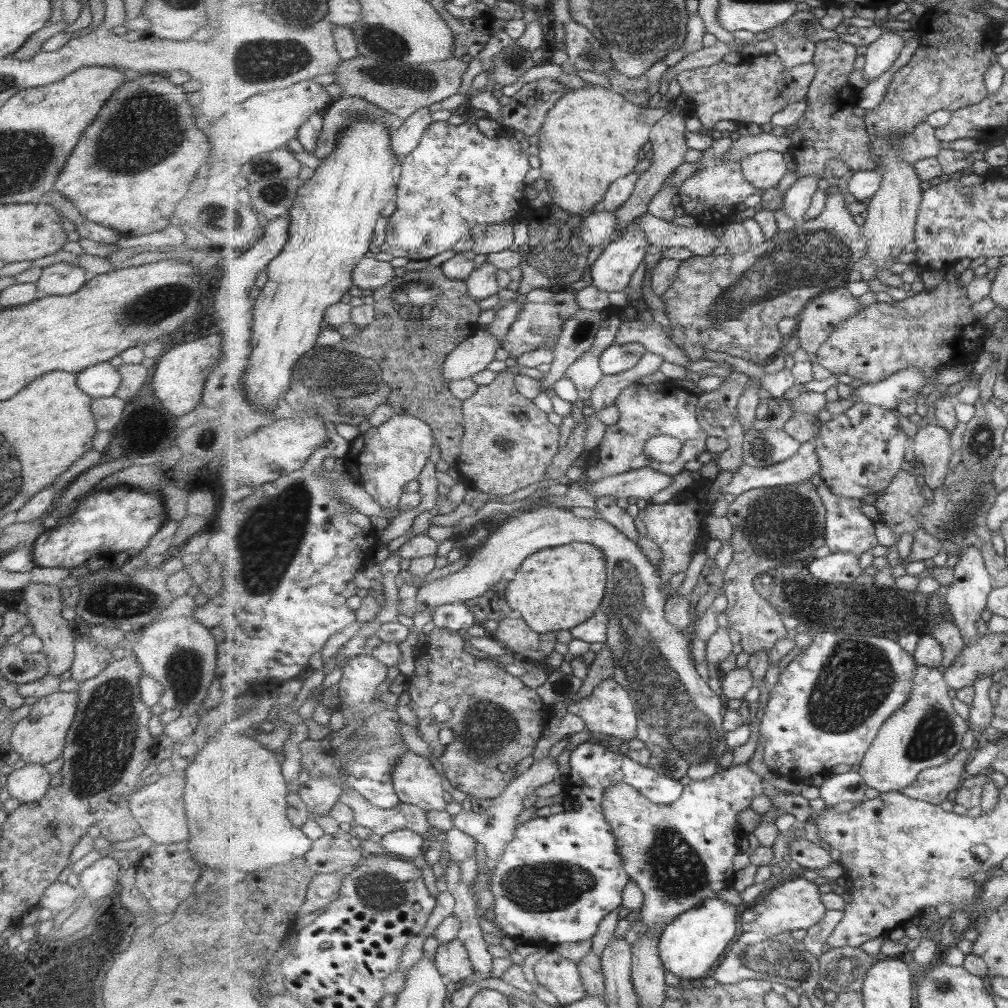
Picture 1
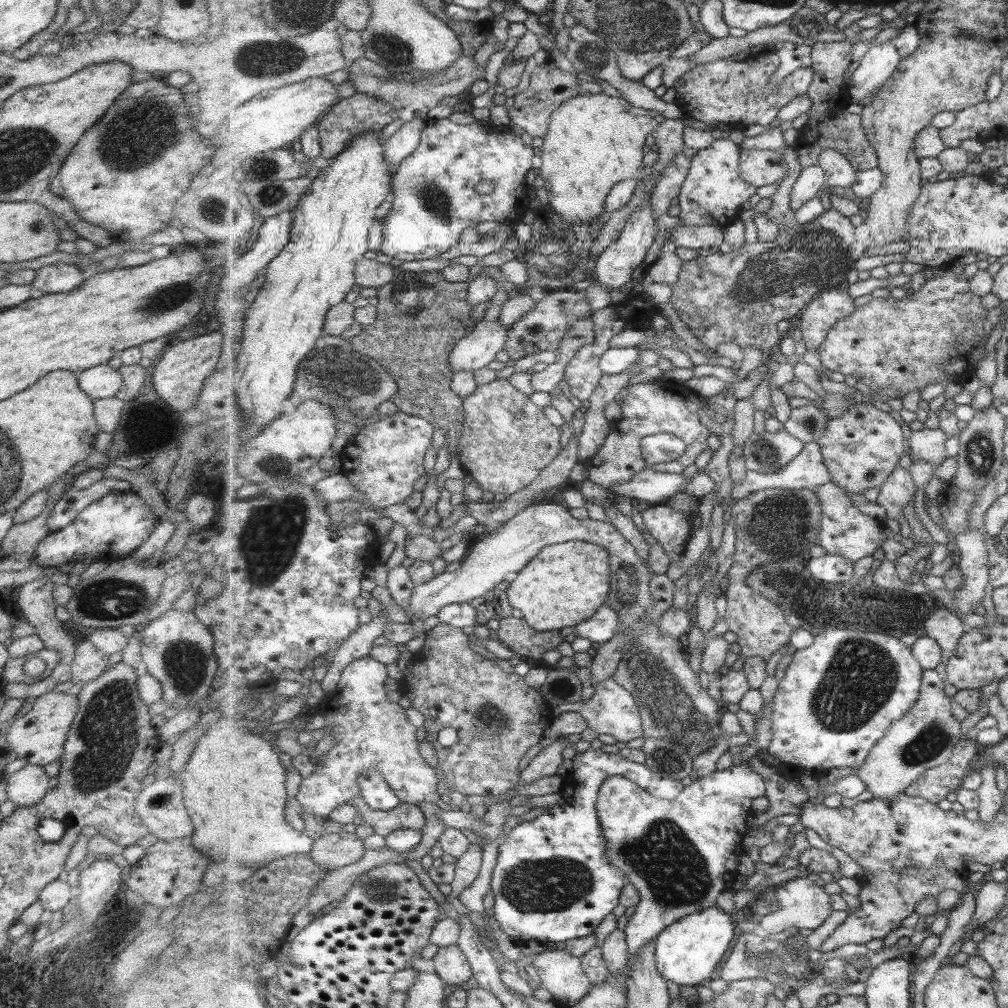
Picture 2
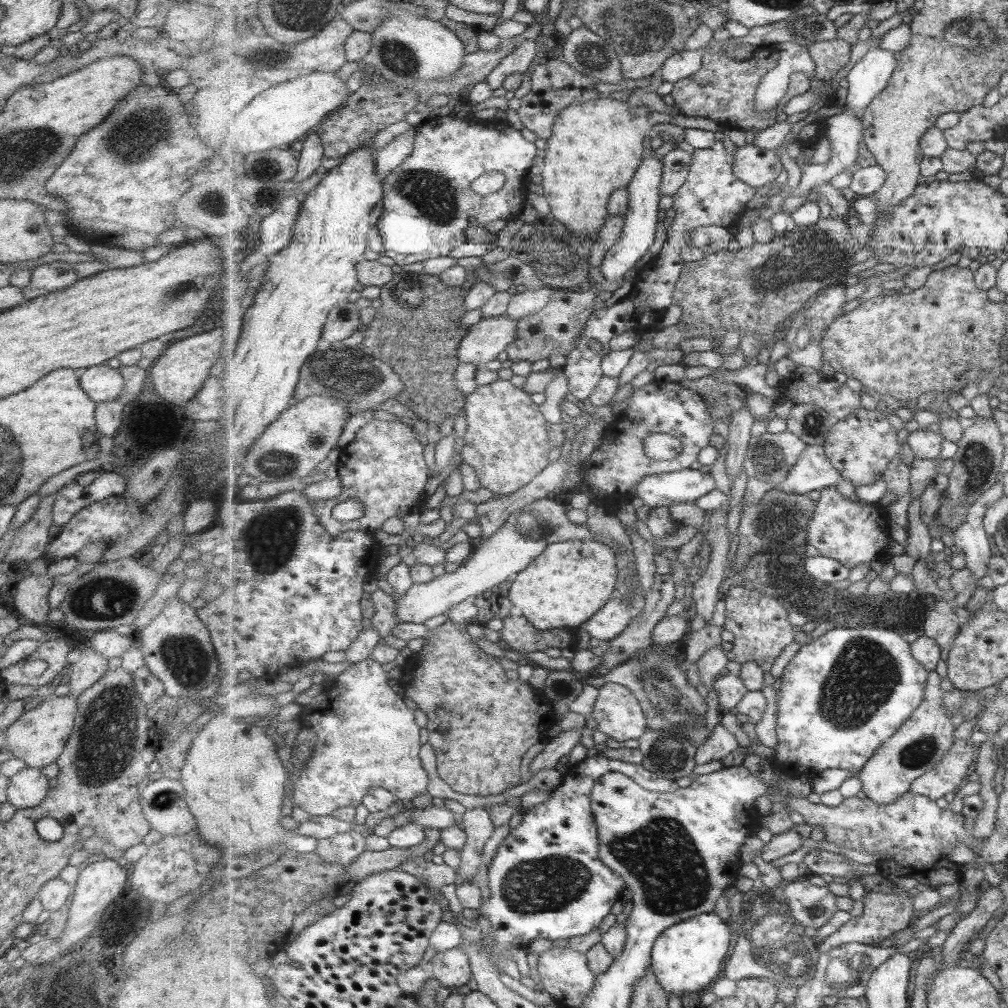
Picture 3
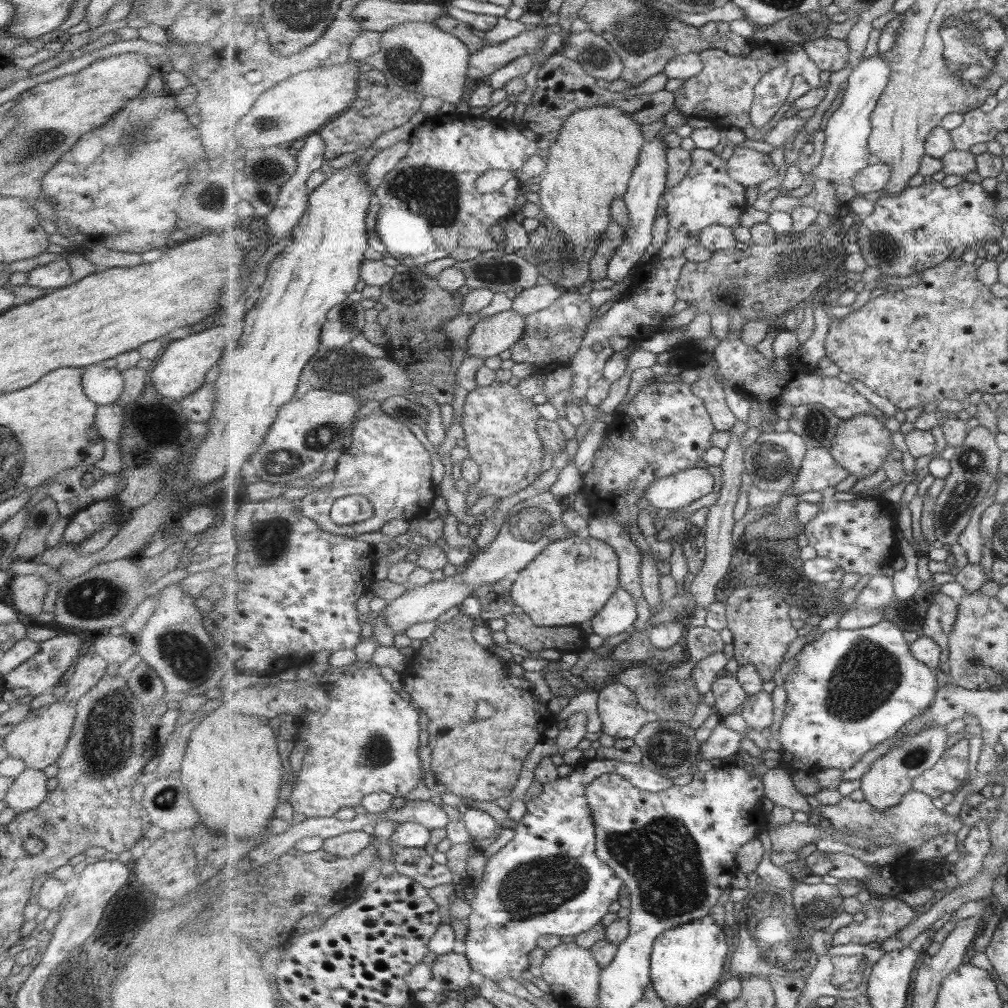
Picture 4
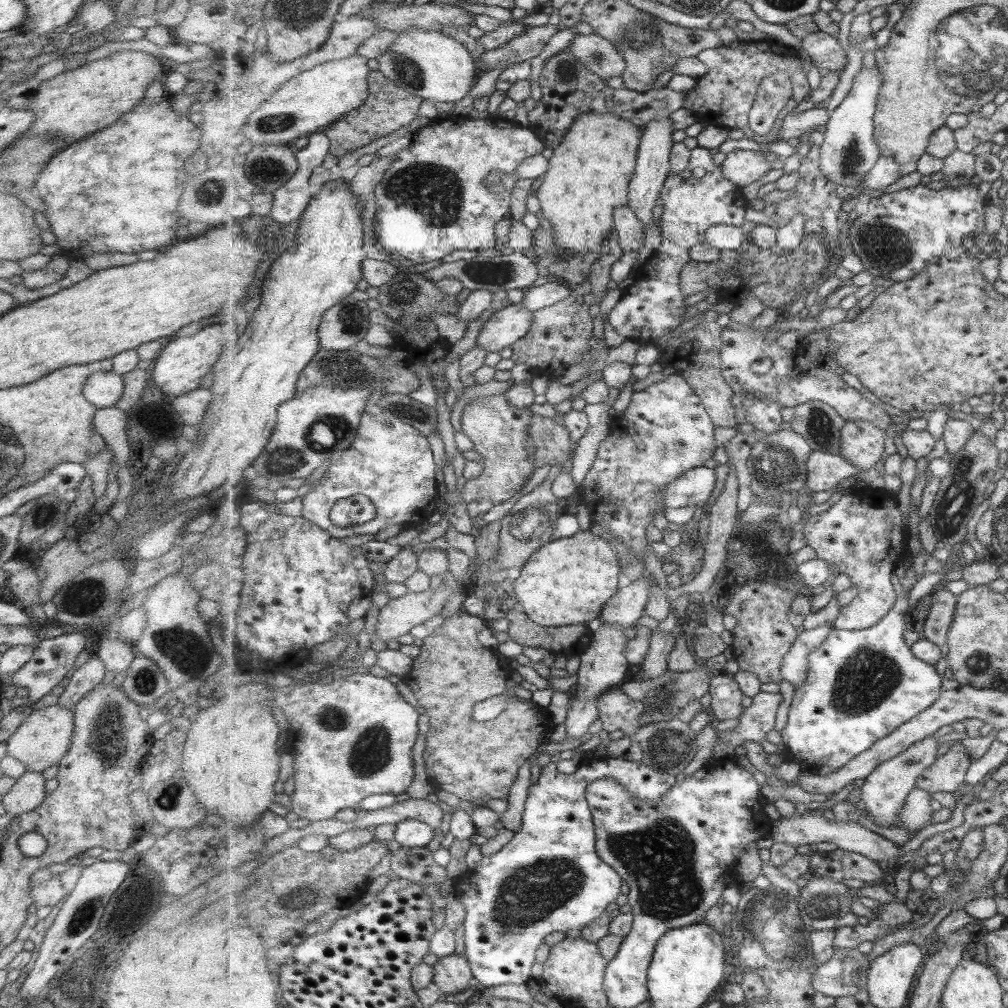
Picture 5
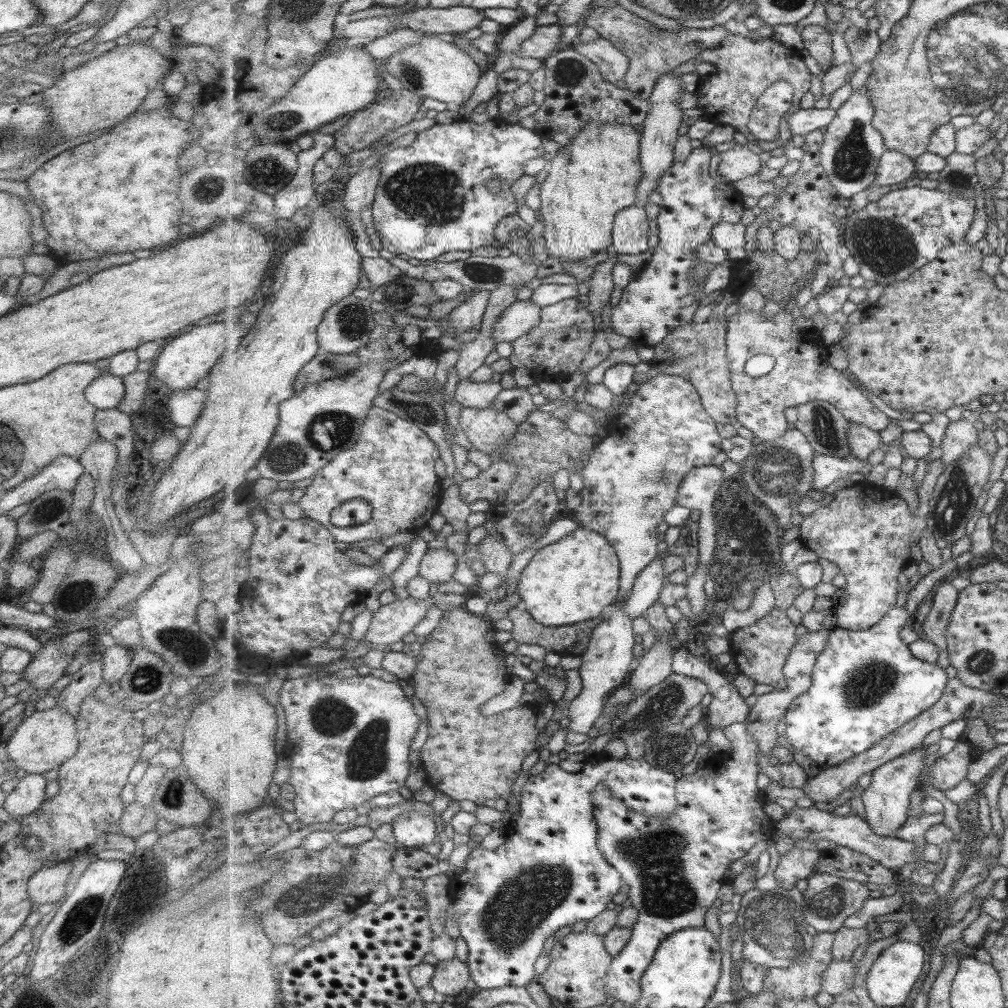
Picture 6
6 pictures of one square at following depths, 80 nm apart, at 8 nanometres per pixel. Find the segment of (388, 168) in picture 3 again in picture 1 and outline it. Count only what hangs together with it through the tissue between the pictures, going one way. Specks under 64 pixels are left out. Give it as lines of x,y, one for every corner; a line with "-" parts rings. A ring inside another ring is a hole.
429,108
417,110
399,129
393,129
392,148
401,160
414,152
421,143
427,128
433,123
433,114

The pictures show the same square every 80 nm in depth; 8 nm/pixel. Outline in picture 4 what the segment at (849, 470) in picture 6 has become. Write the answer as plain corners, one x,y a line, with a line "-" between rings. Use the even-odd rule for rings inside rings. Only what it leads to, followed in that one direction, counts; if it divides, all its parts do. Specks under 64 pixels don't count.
808,449
801,470
790,488
799,496
803,492
817,492
837,486
847,476
849,471
834,460
829,449

